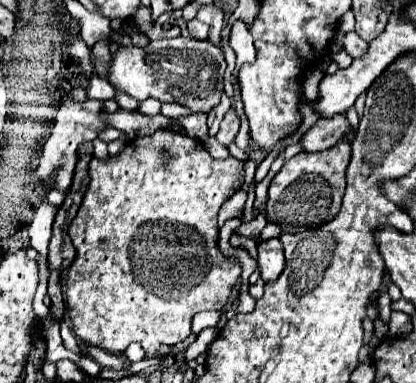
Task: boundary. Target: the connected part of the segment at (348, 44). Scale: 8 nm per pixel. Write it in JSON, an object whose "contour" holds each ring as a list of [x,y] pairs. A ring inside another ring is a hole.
{"contour":[[[351,31],[351,33],[345,33],[345,37],[343,37],[343,49],[345,49],[353,59],[357,59],[359,55],[363,55],[363,53],[367,51],[367,43],[365,43],[355,31]]]}

